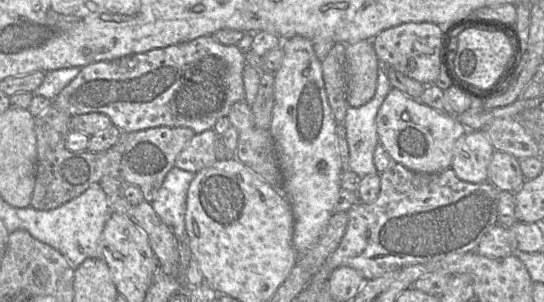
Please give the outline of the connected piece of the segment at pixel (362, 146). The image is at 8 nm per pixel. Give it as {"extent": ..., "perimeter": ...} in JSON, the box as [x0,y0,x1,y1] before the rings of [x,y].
{"extent":[343,65,391,178],"perimeter":[[[380,65],[373,98],[360,107],[349,106],[347,110],[343,125],[349,146],[349,168],[360,178],[378,173],[373,159],[379,144],[376,118],[391,88],[385,67]]]}

